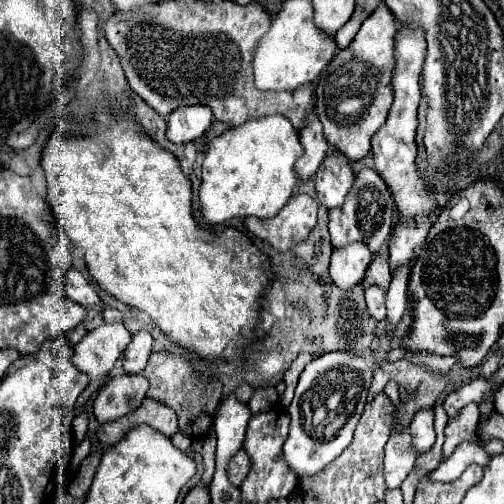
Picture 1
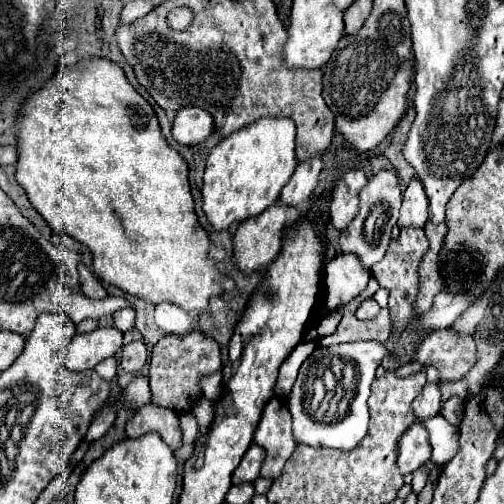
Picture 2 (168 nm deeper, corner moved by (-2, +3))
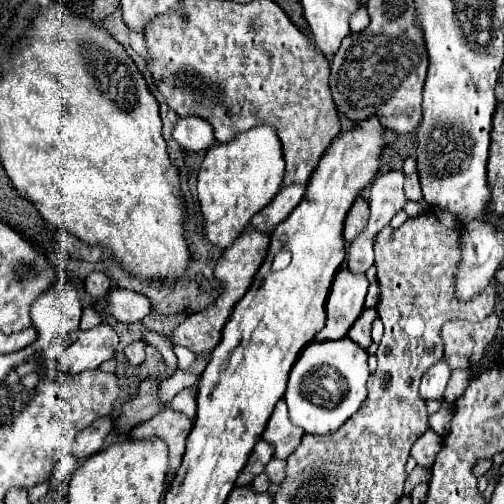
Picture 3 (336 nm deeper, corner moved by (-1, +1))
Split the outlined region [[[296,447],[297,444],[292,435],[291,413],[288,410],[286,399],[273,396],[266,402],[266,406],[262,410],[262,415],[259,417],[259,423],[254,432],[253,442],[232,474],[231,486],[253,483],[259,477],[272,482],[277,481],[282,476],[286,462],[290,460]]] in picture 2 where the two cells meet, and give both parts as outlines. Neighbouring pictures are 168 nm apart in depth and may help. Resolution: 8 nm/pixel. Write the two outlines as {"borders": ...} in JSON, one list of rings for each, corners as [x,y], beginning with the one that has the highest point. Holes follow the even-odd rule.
{"borders":[[[[270,398],[262,410],[253,442],[265,452],[259,477],[277,481],[297,444],[292,435],[291,413],[285,398]]],[[[252,442],[232,474],[231,486],[256,481],[259,478],[259,469],[261,469],[263,458],[265,458],[265,452]]]]}

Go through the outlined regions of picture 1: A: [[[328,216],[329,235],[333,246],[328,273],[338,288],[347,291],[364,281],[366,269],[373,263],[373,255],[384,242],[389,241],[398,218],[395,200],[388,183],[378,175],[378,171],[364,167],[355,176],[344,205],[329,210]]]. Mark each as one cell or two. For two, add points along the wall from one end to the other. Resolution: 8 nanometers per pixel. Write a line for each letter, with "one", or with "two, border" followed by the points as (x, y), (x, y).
A: two, border (333, 249), (352, 241), (361, 241), (373, 254)

